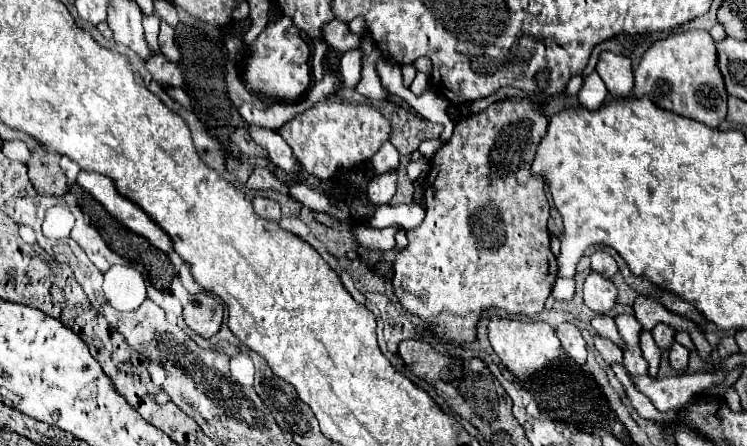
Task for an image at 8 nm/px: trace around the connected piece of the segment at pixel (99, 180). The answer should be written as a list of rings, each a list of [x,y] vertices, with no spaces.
[[[82,170],[76,183],[86,193],[90,193],[114,219],[118,219],[132,233],[148,239],[156,249],[160,249],[164,253],[172,253],[170,237],[164,231],[160,231],[160,227],[148,215],[144,215],[142,209],[138,209],[132,201],[122,197],[116,191],[116,185],[112,179],[98,175],[98,173],[86,173]]]

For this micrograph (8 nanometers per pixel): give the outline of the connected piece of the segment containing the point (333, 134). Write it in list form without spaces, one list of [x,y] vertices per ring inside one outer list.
[[[332,93],[314,103],[298,117],[292,117],[280,127],[278,133],[292,147],[292,153],[302,167],[302,183],[314,191],[320,191],[318,185],[310,185],[306,181],[310,175],[318,177],[320,183],[326,185],[340,169],[352,171],[356,165],[370,161],[370,157],[382,147],[382,143],[388,141],[390,129],[390,121],[372,105],[352,105]]]

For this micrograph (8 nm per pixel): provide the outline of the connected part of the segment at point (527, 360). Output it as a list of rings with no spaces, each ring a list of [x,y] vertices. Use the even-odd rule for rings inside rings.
[[[492,315],[488,321],[488,339],[502,363],[522,381],[528,381],[532,375],[540,373],[544,367],[562,359],[564,355],[554,329],[544,321],[520,321]]]

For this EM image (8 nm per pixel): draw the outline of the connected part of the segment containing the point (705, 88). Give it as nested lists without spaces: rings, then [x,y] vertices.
[[[686,31],[686,33],[678,33],[678,35],[670,35],[662,41],[656,41],[640,59],[640,65],[634,69],[634,89],[632,89],[632,97],[650,97],[650,101],[654,105],[658,105],[660,109],[672,111],[676,115],[700,121],[708,127],[718,127],[724,119],[726,119],[726,103],[728,103],[728,93],[724,89],[724,81],[722,75],[718,71],[718,63],[716,63],[716,43],[714,39],[708,35],[708,31]]]

